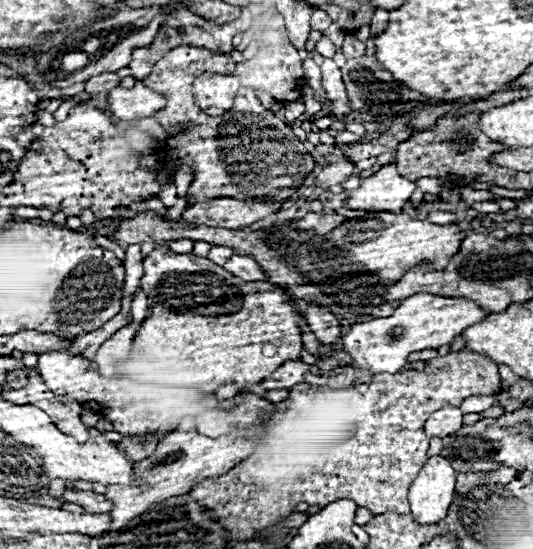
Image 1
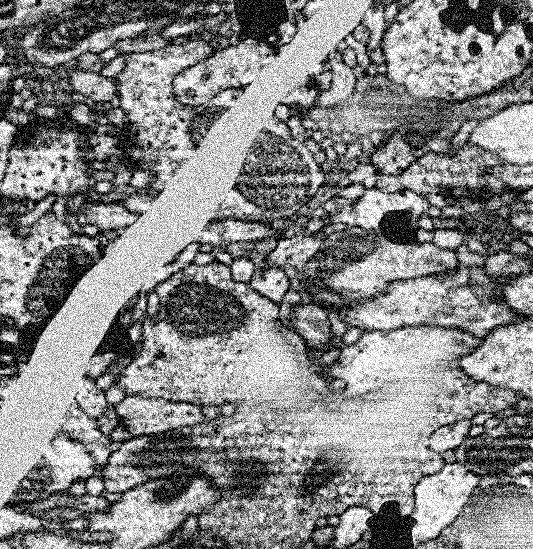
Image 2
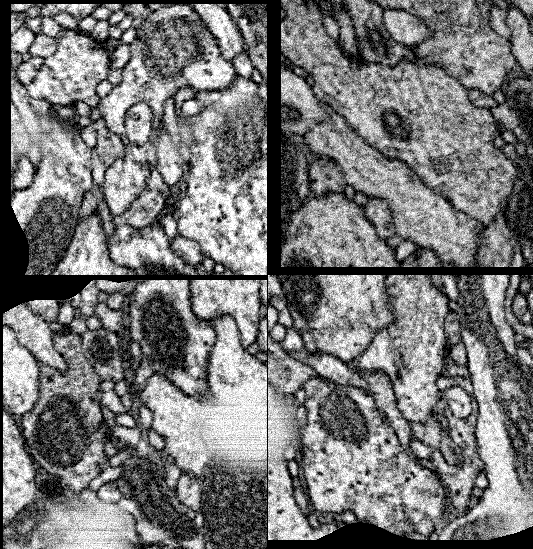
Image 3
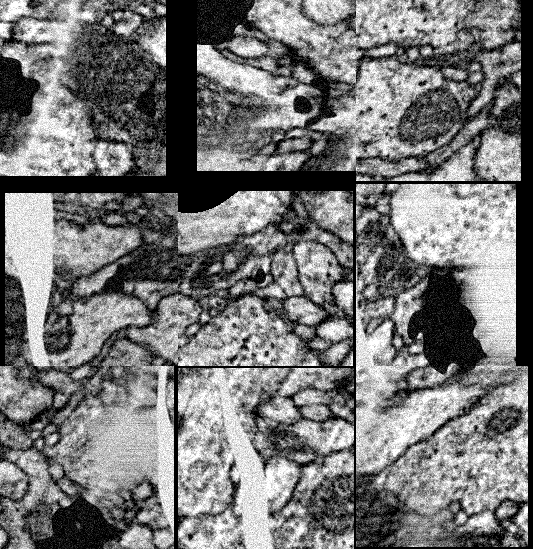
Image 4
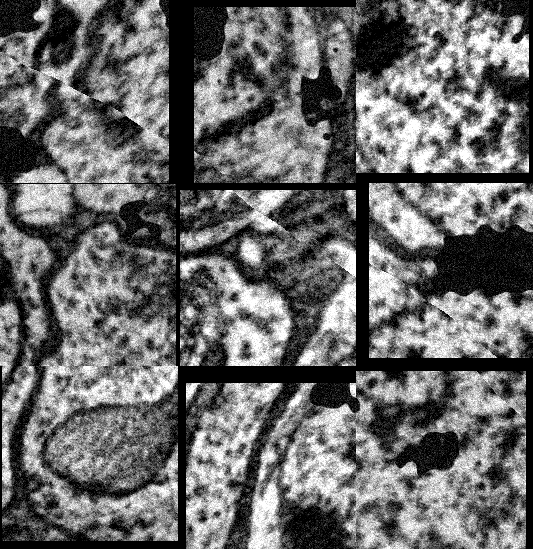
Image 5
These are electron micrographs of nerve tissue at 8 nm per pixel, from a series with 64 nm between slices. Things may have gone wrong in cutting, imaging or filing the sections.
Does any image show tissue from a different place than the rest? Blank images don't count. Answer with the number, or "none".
5

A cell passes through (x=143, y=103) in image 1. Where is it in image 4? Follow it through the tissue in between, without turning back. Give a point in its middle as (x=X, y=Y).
(x=301, y=309)

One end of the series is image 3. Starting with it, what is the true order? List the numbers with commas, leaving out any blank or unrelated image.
3, 4, 1, 2

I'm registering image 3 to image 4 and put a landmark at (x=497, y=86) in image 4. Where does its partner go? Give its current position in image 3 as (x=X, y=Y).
(x=298, y=369)

